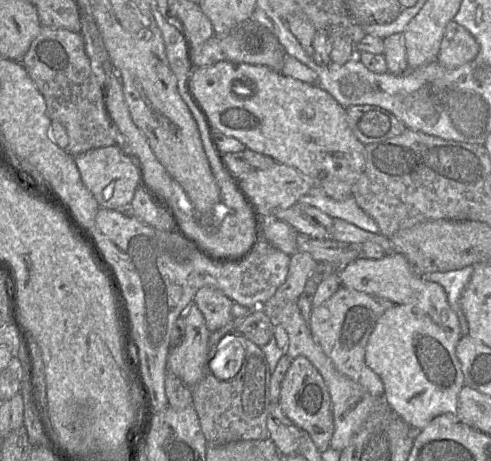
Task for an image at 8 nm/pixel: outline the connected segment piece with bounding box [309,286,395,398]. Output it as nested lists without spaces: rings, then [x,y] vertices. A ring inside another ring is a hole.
[[[340,286],[323,304],[313,308],[310,330],[315,342],[343,375],[359,384],[372,396],[383,398],[381,378],[365,363],[365,349],[380,317],[395,304],[387,299]]]

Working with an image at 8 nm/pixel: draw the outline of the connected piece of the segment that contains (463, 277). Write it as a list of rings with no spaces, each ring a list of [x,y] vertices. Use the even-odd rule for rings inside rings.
[[[466,266],[458,270],[448,272],[432,272],[425,276],[420,276],[424,277],[427,281],[438,283],[444,288],[447,294],[448,302],[458,316],[462,336],[468,334],[469,326],[461,309],[460,299],[471,278],[473,267],[474,266]]]

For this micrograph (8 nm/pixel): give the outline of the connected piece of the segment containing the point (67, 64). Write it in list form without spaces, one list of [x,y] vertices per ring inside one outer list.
[[[42,26],[21,60],[44,97],[52,121],[63,124],[69,136],[66,151],[72,156],[90,149],[116,145],[115,130],[105,106],[103,85],[97,81],[80,34]]]

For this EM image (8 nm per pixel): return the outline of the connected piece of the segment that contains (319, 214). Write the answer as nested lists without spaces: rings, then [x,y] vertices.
[[[297,201],[291,207],[276,212],[274,217],[290,224],[300,235],[330,239],[333,218],[314,206]]]

